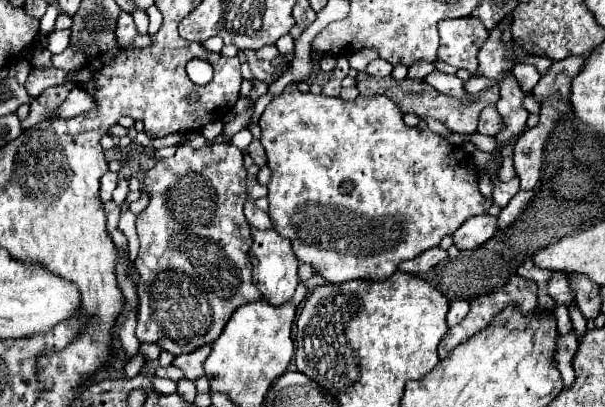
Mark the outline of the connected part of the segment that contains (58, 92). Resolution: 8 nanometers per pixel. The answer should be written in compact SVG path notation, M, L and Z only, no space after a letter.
M69 71L69 77L67 77L67 83L65 83L65 85L47 89L39 99L35 99L35 101L31 103L31 111L29 111L27 119L21 121L21 127L23 127L23 129L29 129L29 127L33 127L35 123L39 123L39 121L51 117L51 113L65 101L69 89L73 89L73 75L75 75L75 71Z

